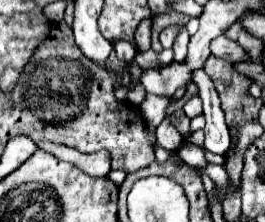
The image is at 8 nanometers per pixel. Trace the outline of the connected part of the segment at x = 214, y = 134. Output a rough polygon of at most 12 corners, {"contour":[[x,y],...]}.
{"contour":[[204,68],[192,72],[206,116],[204,148],[230,150],[218,92]]}

